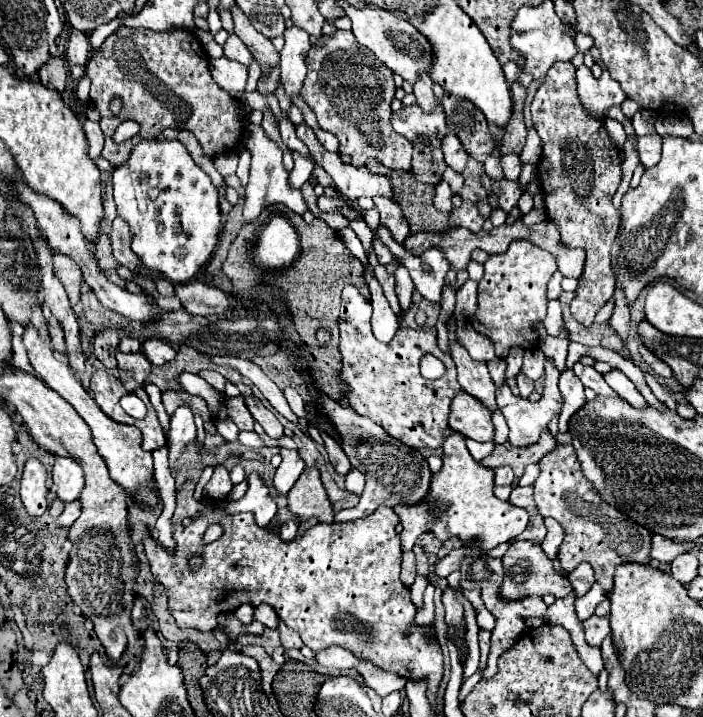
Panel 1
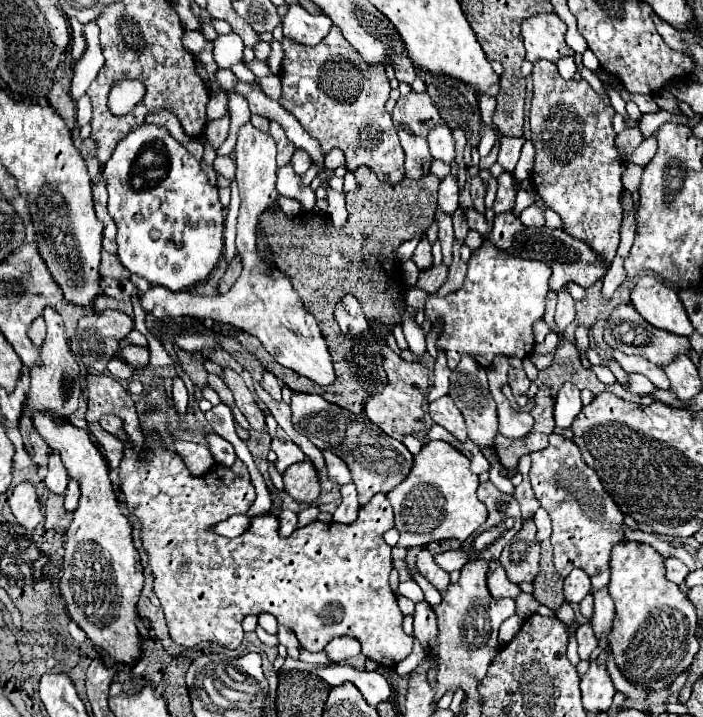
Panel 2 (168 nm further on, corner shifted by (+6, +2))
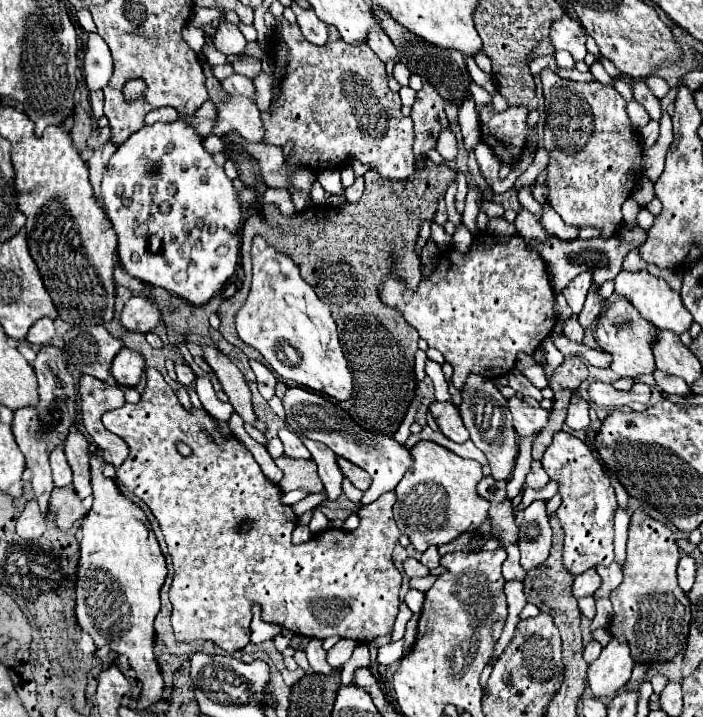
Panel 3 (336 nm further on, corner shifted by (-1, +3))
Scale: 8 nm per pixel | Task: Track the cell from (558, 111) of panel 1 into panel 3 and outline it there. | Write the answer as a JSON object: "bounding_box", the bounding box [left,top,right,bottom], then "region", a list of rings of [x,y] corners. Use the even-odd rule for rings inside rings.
{"bounding_box":[541,68,643,238],"region":[[[545,68],[541,72],[543,82],[543,94],[545,94],[545,148],[551,154],[549,160],[549,206],[561,216],[565,224],[575,226],[595,226],[603,230],[603,238],[611,238],[623,222],[621,206],[633,192],[635,184],[641,180],[641,154],[643,146],[639,142],[639,136],[635,128],[631,126],[631,120],[627,116],[627,100],[613,88],[605,86],[597,80],[593,82],[573,82],[559,78],[551,68]]]}

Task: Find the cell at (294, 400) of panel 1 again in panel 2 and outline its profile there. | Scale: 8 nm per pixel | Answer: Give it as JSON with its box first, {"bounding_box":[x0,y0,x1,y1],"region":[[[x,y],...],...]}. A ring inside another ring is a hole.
{"bounding_box":[262,373,282,401],"region":[[[264,373],[264,379],[262,379],[262,387],[272,395],[272,399],[276,399],[276,401],[282,401],[282,385],[280,385],[280,381],[276,379],[276,375],[272,375],[272,373]]]}

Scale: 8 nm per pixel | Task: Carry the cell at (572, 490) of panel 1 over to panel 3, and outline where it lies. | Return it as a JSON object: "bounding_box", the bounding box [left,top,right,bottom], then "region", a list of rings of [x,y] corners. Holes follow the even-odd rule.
{"bounding_box":[543,432,617,574],"region":[[[557,432],[553,436],[553,444],[545,450],[543,454],[543,468],[545,472],[559,482],[559,494],[563,496],[563,504],[557,510],[559,522],[565,530],[565,546],[563,546],[563,564],[571,574],[581,574],[589,568],[597,566],[609,566],[613,562],[613,514],[617,510],[617,500],[615,492],[609,484],[609,476],[603,472],[603,466],[599,464],[597,456],[587,448],[585,442],[579,438],[567,434],[567,432]]]}

